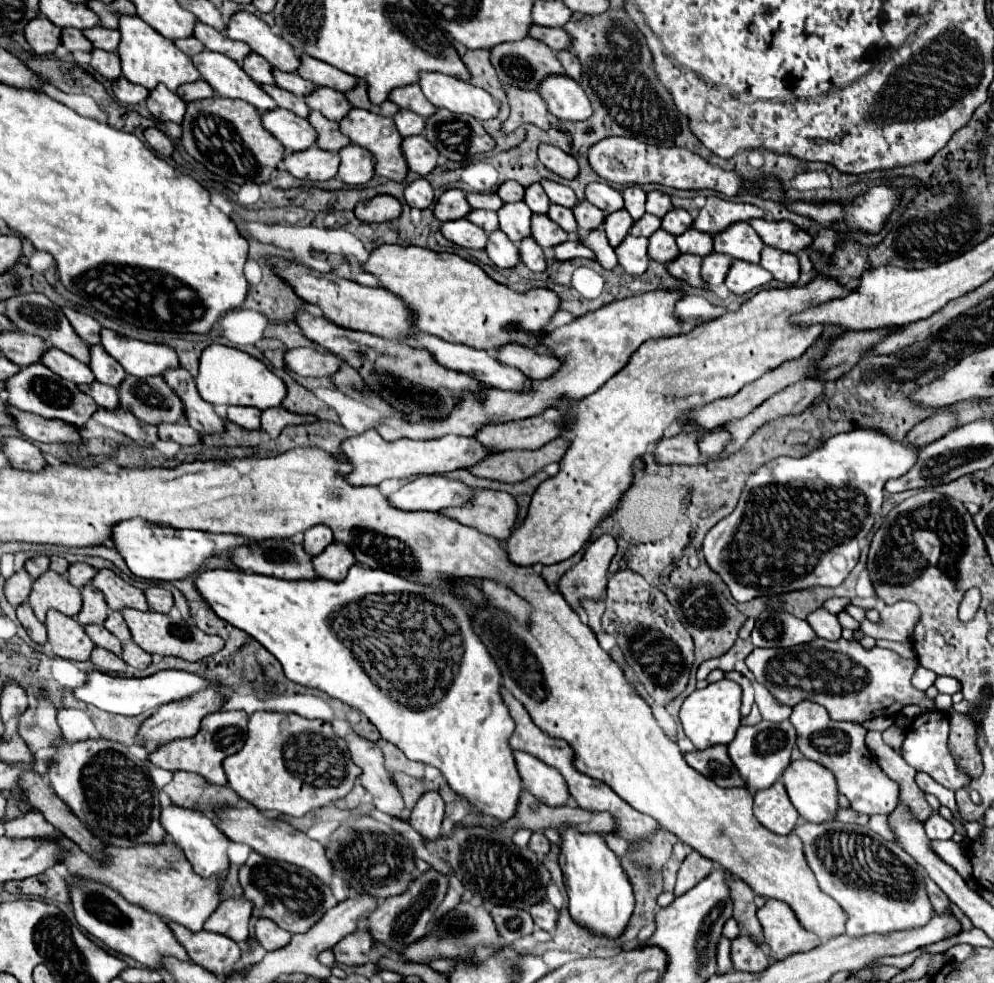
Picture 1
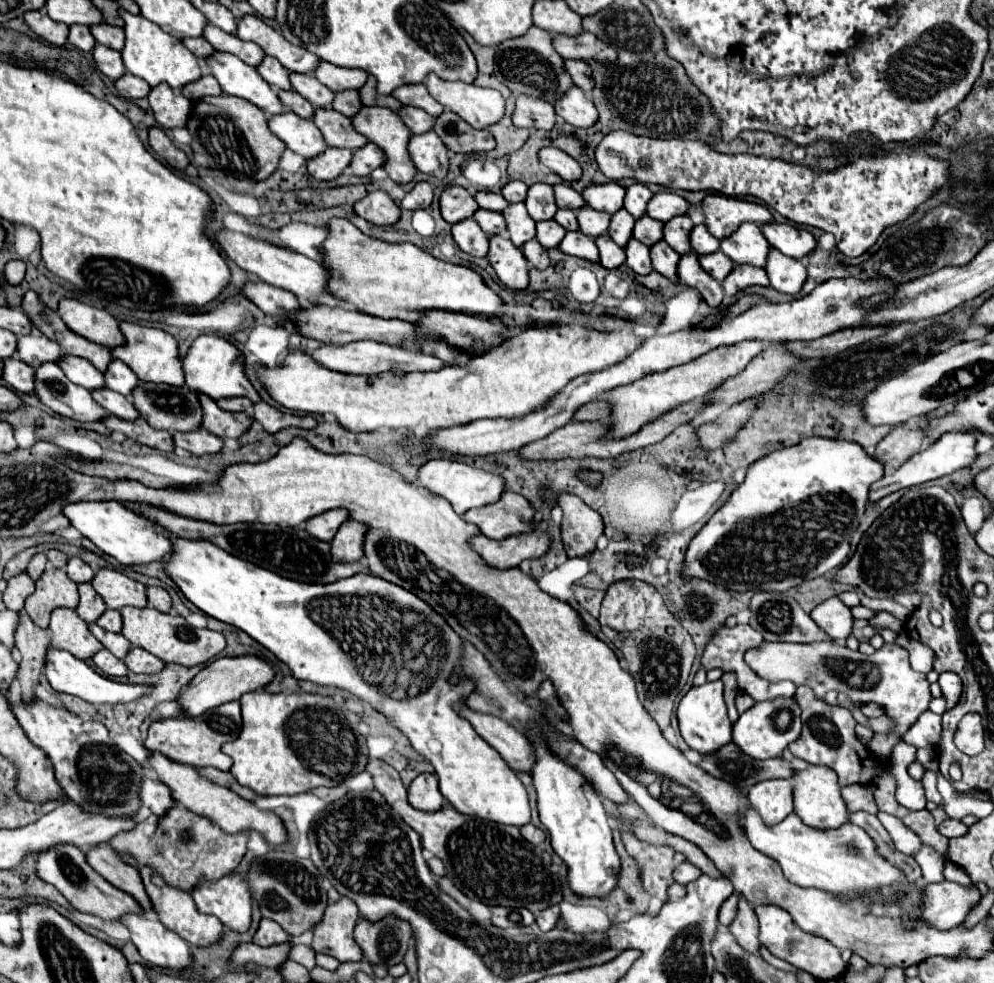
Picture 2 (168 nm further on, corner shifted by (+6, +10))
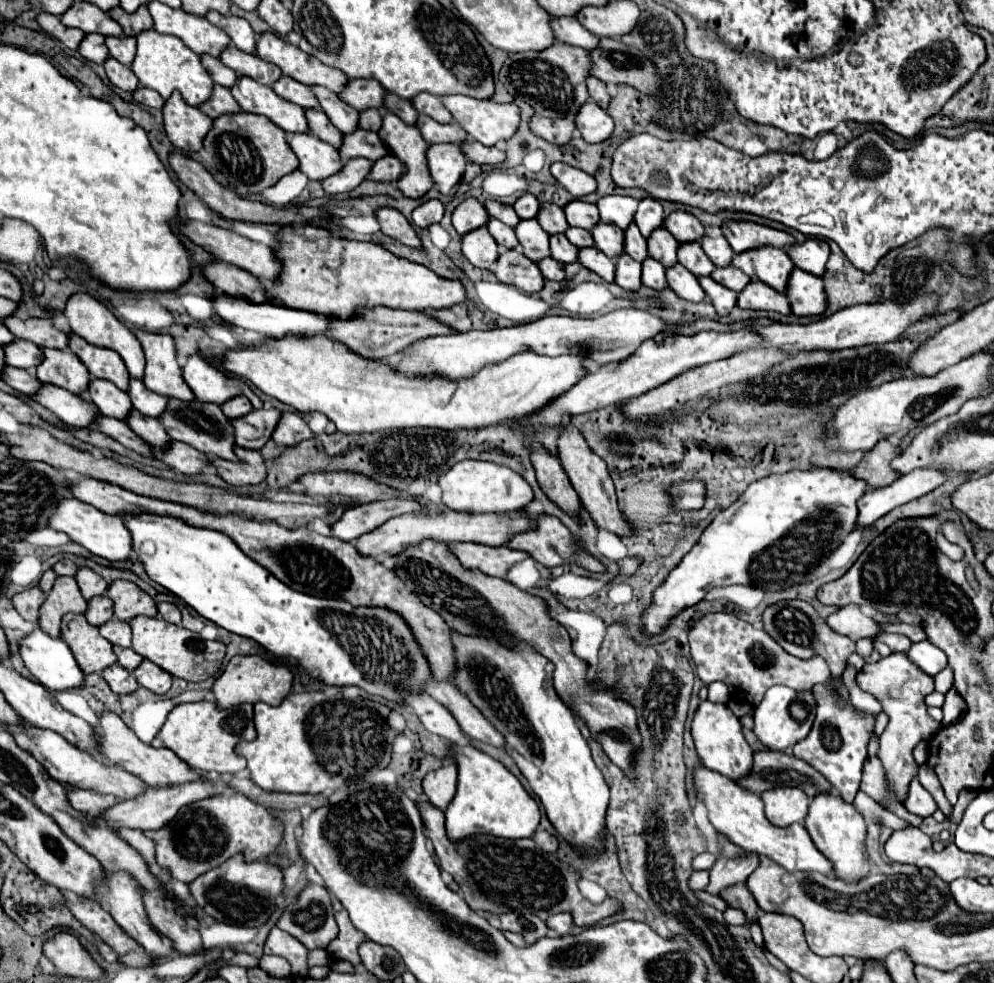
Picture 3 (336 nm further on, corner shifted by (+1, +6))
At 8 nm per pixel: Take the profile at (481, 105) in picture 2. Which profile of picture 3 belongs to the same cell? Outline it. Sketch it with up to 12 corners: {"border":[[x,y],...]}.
{"border":[[446,95],[442,103],[486,147],[510,139],[520,123],[512,103]]}

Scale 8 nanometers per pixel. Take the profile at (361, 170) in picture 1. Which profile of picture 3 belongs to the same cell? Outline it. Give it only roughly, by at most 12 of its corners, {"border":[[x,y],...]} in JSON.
{"border":[[396,155],[372,165],[374,181],[398,181],[404,165]]}

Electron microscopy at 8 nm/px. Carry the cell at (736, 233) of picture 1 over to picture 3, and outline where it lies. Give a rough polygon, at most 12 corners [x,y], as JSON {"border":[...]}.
{"border":[[752,249],[732,265],[786,293],[796,267],[782,249]]}

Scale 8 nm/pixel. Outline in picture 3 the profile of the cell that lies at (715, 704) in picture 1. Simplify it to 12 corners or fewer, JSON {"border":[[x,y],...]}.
{"border":[[702,701],[696,753],[734,781],[752,771],[754,751],[726,705]]}

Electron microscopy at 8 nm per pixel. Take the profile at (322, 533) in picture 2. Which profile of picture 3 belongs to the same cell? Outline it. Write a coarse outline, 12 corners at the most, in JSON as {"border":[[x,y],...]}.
{"border":[[390,497],[348,509],[332,537],[354,541],[388,519],[418,513],[414,499]]}

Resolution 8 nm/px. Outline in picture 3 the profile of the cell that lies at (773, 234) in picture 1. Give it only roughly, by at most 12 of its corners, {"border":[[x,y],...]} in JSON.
{"border":[[808,239],[788,251],[798,269],[822,277],[830,247]]}

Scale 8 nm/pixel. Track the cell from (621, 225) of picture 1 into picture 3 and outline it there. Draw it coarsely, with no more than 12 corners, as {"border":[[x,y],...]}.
{"border":[[636,225],[626,229],[626,253],[638,263],[648,257]]}

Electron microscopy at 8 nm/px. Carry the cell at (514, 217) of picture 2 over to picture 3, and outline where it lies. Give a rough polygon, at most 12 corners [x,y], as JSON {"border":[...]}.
{"border":[[520,221],[522,253],[538,263],[550,257],[550,235],[534,221]]}

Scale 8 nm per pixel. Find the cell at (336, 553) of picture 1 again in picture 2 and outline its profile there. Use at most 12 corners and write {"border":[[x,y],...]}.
{"border":[[345,521],[331,541],[331,557],[353,563],[363,557],[365,525]]}

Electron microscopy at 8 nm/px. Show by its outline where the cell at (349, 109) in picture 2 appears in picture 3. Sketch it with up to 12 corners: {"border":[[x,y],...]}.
{"border":[[376,109],[360,113],[360,129],[380,131],[382,113]]}

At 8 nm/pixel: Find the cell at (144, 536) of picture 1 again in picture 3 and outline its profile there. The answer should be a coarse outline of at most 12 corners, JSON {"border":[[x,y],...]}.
{"border":[[78,499],[58,503],[48,527],[108,561],[132,555],[120,515]]}

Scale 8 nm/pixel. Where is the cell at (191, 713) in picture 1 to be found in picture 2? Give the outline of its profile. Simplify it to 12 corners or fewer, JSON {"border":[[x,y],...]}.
{"border":[[255,655],[215,659],[179,695],[185,717],[265,687]]}

